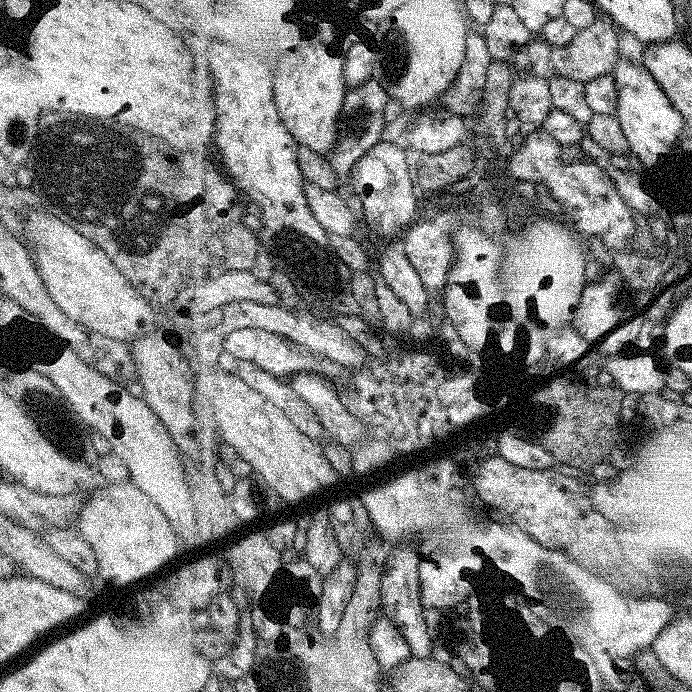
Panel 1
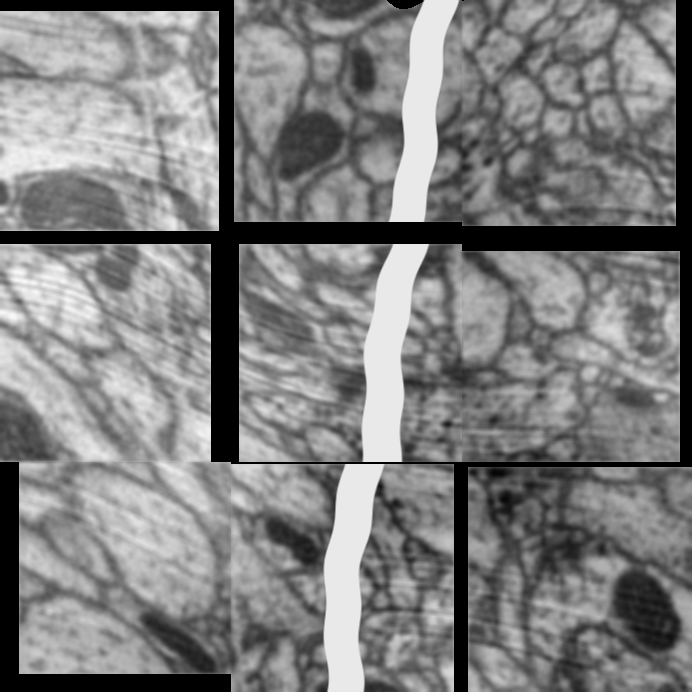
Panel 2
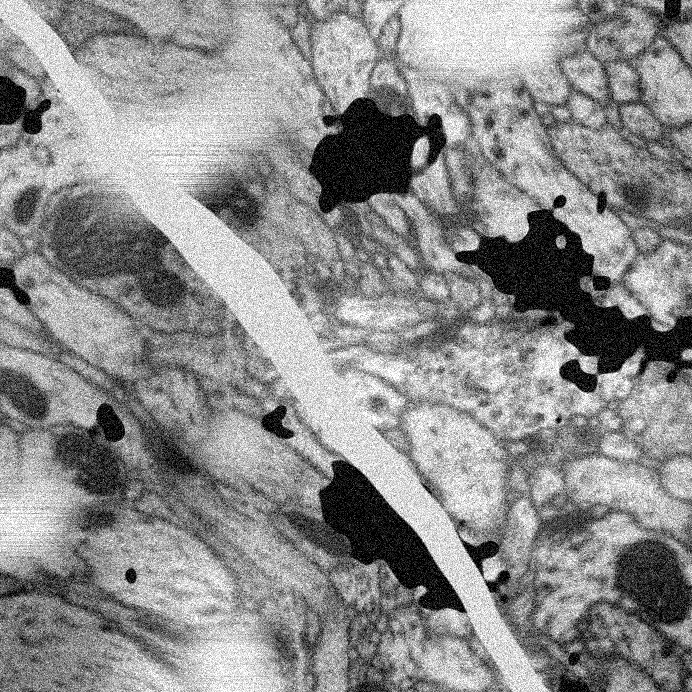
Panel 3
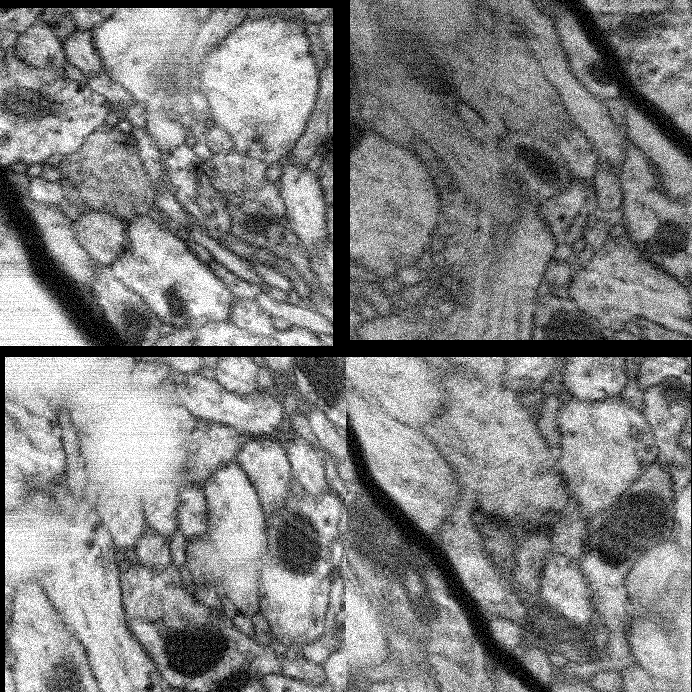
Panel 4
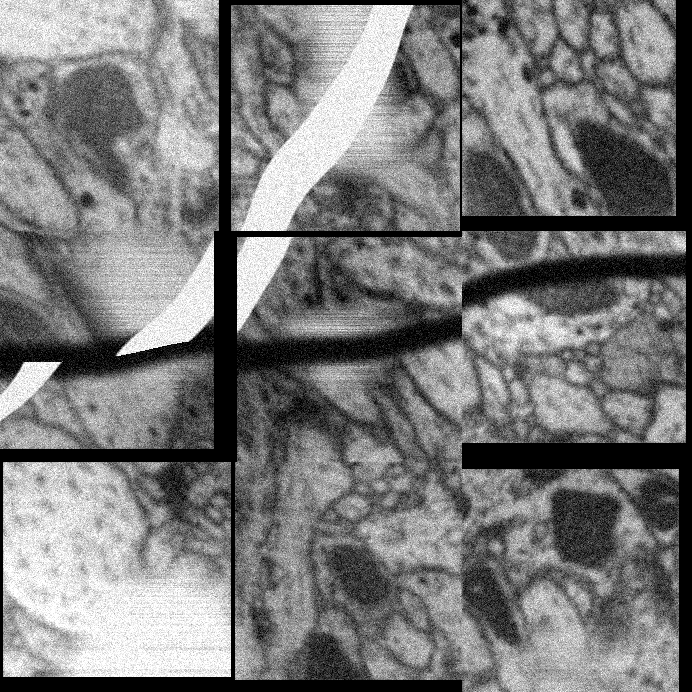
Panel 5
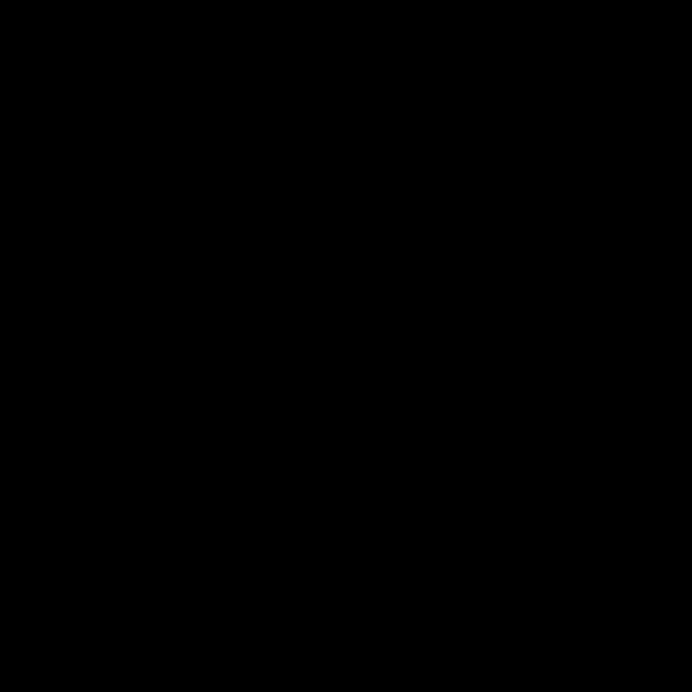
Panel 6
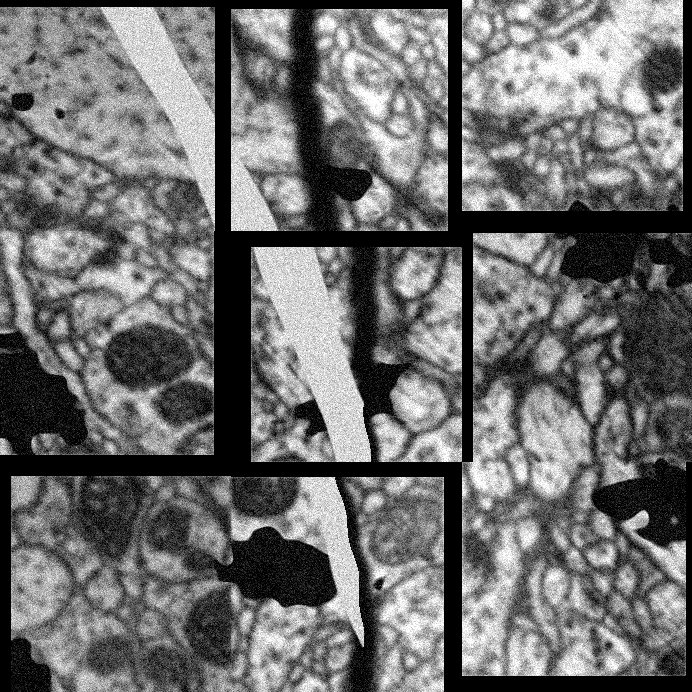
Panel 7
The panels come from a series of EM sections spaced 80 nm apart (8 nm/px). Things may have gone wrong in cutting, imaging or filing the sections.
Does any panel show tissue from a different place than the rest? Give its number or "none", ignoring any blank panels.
7

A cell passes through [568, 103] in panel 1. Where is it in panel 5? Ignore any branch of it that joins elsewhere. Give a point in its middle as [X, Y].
[574, 16]

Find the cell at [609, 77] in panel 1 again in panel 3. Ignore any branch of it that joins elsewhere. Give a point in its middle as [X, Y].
[626, 81]

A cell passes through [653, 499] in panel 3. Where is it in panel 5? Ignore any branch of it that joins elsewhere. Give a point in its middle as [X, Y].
[559, 407]

